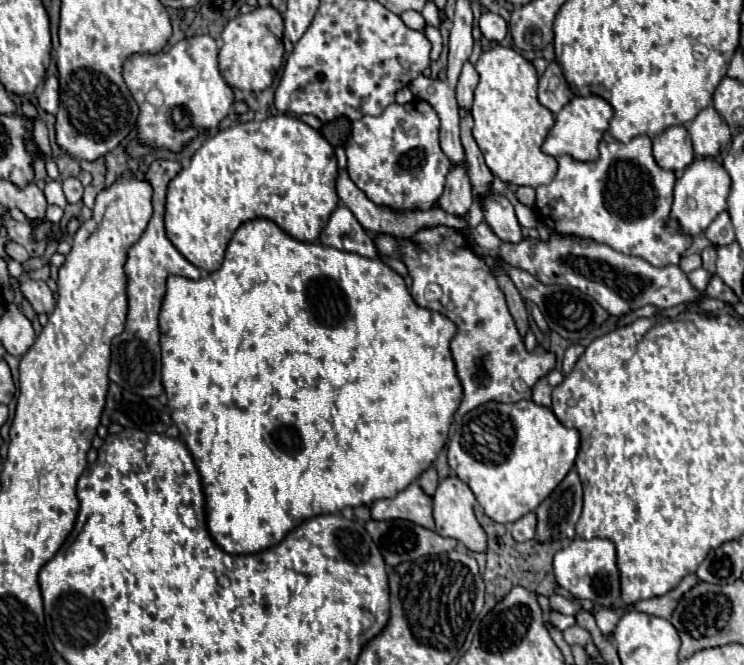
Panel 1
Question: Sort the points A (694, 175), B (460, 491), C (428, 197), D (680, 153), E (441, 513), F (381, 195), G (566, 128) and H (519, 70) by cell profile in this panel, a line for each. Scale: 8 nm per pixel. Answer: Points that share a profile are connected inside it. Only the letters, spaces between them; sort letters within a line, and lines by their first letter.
A
B E
C F
D
G
H

